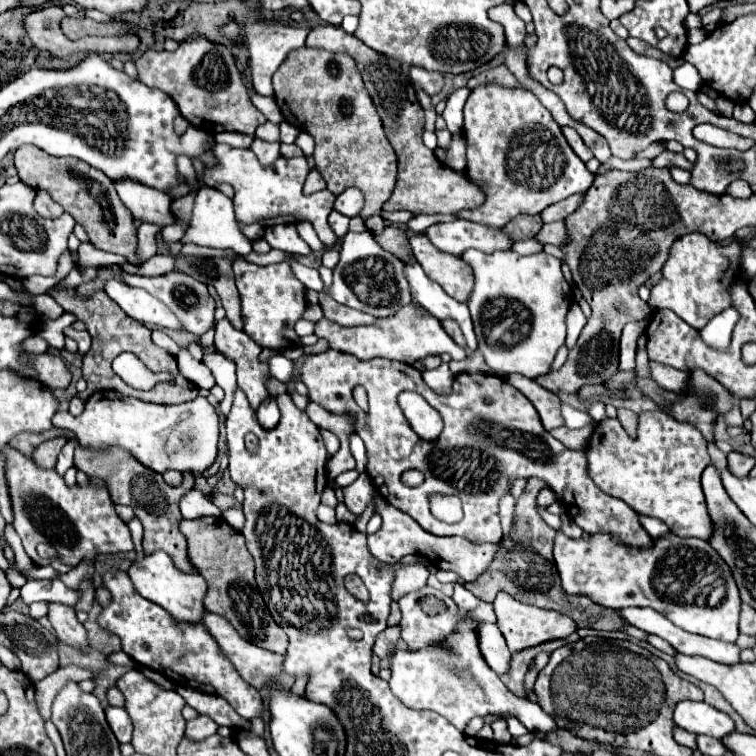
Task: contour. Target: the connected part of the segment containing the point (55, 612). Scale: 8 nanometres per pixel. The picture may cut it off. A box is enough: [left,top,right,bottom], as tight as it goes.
[49,603,87,651]

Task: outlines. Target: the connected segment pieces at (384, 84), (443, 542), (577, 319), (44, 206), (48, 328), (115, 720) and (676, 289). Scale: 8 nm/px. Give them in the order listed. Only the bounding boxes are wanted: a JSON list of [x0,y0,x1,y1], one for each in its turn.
[[307,25,485,215],[367,497,497,581],[565,303,587,349],[33,189,63,219],[37,313,77,351],[107,707,133,743],[651,232,741,329]]

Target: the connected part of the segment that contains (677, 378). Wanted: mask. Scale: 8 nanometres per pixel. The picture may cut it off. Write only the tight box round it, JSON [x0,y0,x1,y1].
[649,361,687,393]

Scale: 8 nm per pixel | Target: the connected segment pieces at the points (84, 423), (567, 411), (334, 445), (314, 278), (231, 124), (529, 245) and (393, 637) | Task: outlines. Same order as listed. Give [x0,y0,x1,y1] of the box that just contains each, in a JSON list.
[[53,391,219,473],[561,403,591,427],[319,429,340,455],[291,261,323,291],[137,39,265,133],[513,239,543,255],[373,627,401,659]]

